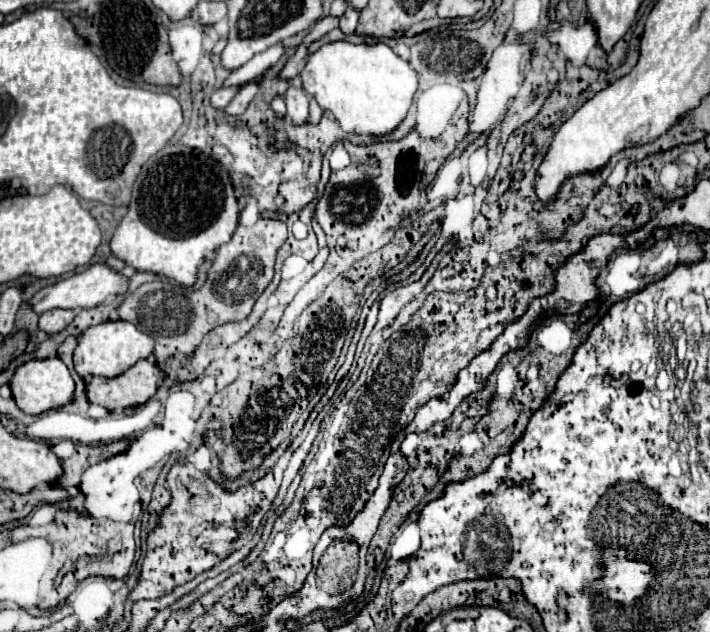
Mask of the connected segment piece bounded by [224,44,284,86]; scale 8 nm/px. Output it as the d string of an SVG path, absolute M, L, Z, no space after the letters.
M276 44L276 46L272 46L272 48L264 50L264 52L258 52L258 54L256 54L252 60L248 60L242 68L234 70L234 72L228 76L228 80L224 82L224 86L244 84L244 82L260 76L268 66L272 66L272 64L276 64L276 62L280 60L282 52L284 52L284 46L282 46L282 44Z

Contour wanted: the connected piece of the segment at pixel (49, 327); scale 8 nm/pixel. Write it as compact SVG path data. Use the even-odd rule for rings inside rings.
M56 308L56 310L44 312L40 316L40 330L48 332L48 334L56 334L56 332L64 330L72 320L74 320L74 312L72 310Z

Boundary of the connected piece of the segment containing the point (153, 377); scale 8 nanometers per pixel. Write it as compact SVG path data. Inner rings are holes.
M140 360L116 378L92 376L86 380L86 396L90 404L100 404L106 410L124 410L148 402L162 378L164 374L154 360Z

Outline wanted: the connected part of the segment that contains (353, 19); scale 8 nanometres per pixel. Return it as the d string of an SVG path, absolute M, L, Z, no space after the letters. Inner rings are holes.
M352 6L346 8L346 12L340 16L340 28L344 34L352 34L358 28L358 20L360 20L360 12Z

